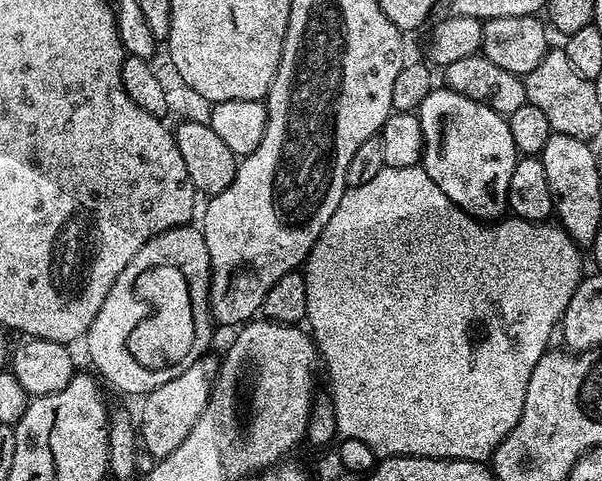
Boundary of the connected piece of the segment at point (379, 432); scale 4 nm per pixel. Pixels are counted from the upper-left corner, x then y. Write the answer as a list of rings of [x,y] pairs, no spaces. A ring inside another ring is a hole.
[[[419,165],[419,166],[417,166],[417,167],[387,167],[387,166],[385,166],[385,167],[383,167],[383,168],[382,168],[382,171],[381,171],[381,172],[380,172],[380,173],[376,173],[376,177],[372,177],[372,181],[368,181],[368,182],[367,182],[367,183],[365,183],[365,184],[364,184],[364,185],[356,185],[356,186],[355,186],[355,187],[347,187],[347,188],[346,188],[346,192],[345,192],[345,193],[344,193],[344,197],[340,197],[340,205],[336,205],[336,213],[332,213],[332,218],[330,218],[330,219],[329,219],[329,220],[328,220],[328,225],[324,225],[324,233],[320,233],[320,237],[319,237],[319,238],[318,238],[318,240],[317,240],[317,241],[316,241],[316,245],[315,245],[315,246],[314,246],[314,247],[313,247],[313,248],[312,248],[312,249],[311,249],[311,251],[310,251],[310,255],[309,255],[309,256],[308,256],[308,257],[307,257],[307,258],[306,258],[306,261],[305,261],[305,264],[304,264],[304,274],[305,274],[305,277],[306,277],[306,288],[307,288],[307,289],[308,289],[308,305],[307,305],[307,306],[306,306],[306,318],[305,318],[305,322],[306,322],[306,323],[307,323],[307,324],[308,324],[308,330],[309,330],[309,332],[310,332],[310,334],[311,334],[311,336],[312,336],[312,338],[313,338],[313,341],[314,341],[314,346],[315,346],[315,347],[317,347],[317,348],[318,348],[318,353],[319,353],[319,356],[320,356],[320,363],[321,363],[321,366],[322,366],[322,367],[323,367],[323,368],[324,368],[324,371],[325,371],[325,367],[326,367],[326,375],[327,375],[327,377],[328,377],[328,378],[330,378],[330,388],[328,388],[328,394],[329,394],[329,396],[330,396],[330,399],[331,399],[331,401],[332,401],[332,402],[333,402],[333,403],[334,403],[334,407],[335,407],[335,419],[336,419],[336,431],[337,431],[337,434],[338,434],[338,435],[339,435],[339,436],[341,436],[341,438],[342,438],[342,439],[355,439],[355,440],[356,440],[356,441],[361,441],[361,442],[362,442],[362,443],[363,443],[363,445],[368,445],[368,449],[372,449],[372,453],[373,453],[373,454],[374,454],[374,456],[376,456],[376,457],[393,457],[393,456],[395,456],[395,455],[415,455],[415,456],[416,456],[416,457],[420,457],[420,458],[421,458],[421,459],[467,459],[467,460],[468,460],[468,461],[476,461],[476,462],[477,462],[477,463],[480,463],[480,462],[483,462],[483,461],[486,461],[486,460],[489,460],[489,459],[490,459],[490,458],[491,458],[491,456],[493,456],[493,453],[494,453],[494,451],[495,451],[495,449],[497,449],[497,448],[498,448],[498,446],[499,446],[499,445],[500,445],[500,441],[504,441],[504,437],[508,437],[508,433],[512,433],[512,429],[516,429],[516,425],[517,425],[517,424],[518,424],[518,422],[519,422],[519,421],[520,421],[520,413],[524,413],[524,397],[525,397],[525,396],[526,396],[526,394],[527,394],[527,393],[528,393],[528,380],[530,380],[530,379],[531,379],[531,377],[532,377],[532,369],[536,369],[536,361],[540,361],[540,357],[541,357],[541,356],[542,356],[542,354],[544,354],[544,353],[545,353],[545,351],[547,351],[547,349],[548,349],[548,348],[549,348],[549,347],[550,347],[550,346],[551,346],[551,343],[550,343],[550,338],[552,338],[552,337],[553,337],[553,335],[554,335],[554,338],[555,338],[555,335],[556,335],[556,328],[557,328],[557,327],[558,327],[558,326],[559,326],[559,324],[561,324],[561,321],[562,321],[562,315],[563,315],[563,313],[565,313],[565,312],[566,312],[566,310],[567,310],[567,309],[568,309],[568,301],[572,301],[572,293],[576,293],[576,289],[577,289],[577,288],[578,288],[578,284],[579,284],[579,283],[581,283],[581,282],[582,282],[582,280],[583,280],[583,278],[584,278],[584,270],[583,270],[583,271],[582,271],[582,259],[583,259],[583,263],[584,263],[584,255],[583,255],[583,252],[582,252],[582,251],[581,251],[581,250],[580,250],[580,248],[579,248],[579,246],[578,246],[578,244],[577,244],[577,243],[575,243],[575,241],[574,241],[574,239],[573,239],[573,237],[571,237],[571,236],[570,236],[570,234],[568,234],[568,233],[567,233],[567,231],[565,231],[565,229],[563,229],[563,227],[562,227],[562,226],[560,226],[560,225],[555,225],[555,224],[554,224],[554,223],[553,223],[553,222],[550,222],[550,221],[547,221],[547,222],[544,222],[544,223],[533,223],[533,222],[532,222],[532,221],[524,221],[524,220],[523,220],[523,219],[516,219],[516,218],[513,218],[513,217],[503,217],[503,218],[501,218],[501,219],[499,219],[499,220],[497,220],[497,221],[482,221],[482,222],[479,222],[479,220],[476,220],[476,219],[474,219],[474,218],[473,218],[473,217],[472,217],[472,216],[470,216],[470,214],[469,214],[469,213],[468,213],[468,212],[466,212],[466,211],[465,211],[465,210],[464,210],[464,209],[460,209],[460,205],[456,205],[456,204],[455,204],[455,203],[453,203],[453,202],[452,202],[452,200],[450,200],[450,198],[449,198],[449,197],[448,197],[448,193],[444,193],[444,192],[442,192],[442,190],[440,190],[440,185],[436,185],[436,181],[432,181],[432,177],[428,177],[428,173],[427,173],[427,172],[426,172],[426,170],[424,170],[424,169],[423,169],[423,167],[421,167],[421,166],[420,166],[420,165]]]

